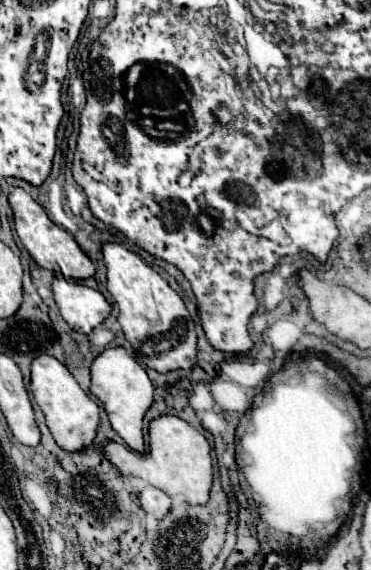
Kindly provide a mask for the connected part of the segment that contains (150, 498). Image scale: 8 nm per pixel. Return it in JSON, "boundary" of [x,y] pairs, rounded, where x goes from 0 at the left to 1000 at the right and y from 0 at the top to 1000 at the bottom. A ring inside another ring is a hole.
{"boundary":[[[391,854],[391,861],[375,865],[375,886],[391,900],[412,904],[418,911],[439,911],[456,893],[461,893],[461,872],[450,872],[439,861],[418,858],[418,854]]]}

